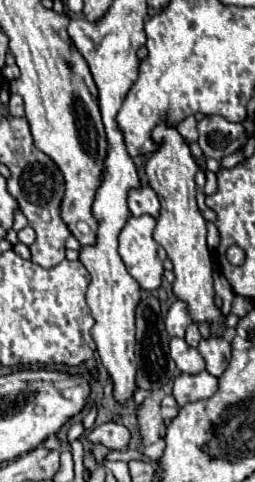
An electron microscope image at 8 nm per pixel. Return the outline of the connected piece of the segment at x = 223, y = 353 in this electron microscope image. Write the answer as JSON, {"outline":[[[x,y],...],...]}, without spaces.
{"outline":[[[210,335],[208,339],[200,341],[198,353],[206,361],[206,371],[210,371],[214,377],[220,377],[230,361],[230,341],[226,337]]]}

